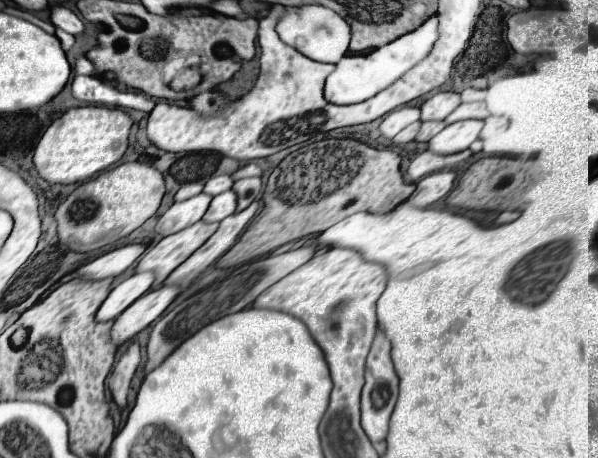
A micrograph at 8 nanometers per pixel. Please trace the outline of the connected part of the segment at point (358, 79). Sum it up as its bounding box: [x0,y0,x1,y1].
[331,16,437,104]

